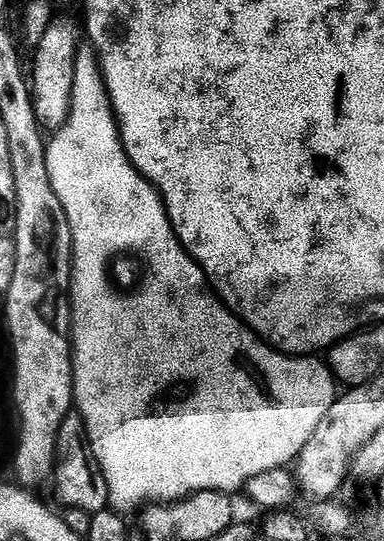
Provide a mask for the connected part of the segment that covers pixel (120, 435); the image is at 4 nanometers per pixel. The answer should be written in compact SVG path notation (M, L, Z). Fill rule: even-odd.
M80 45L75 57L75 79L67 125L52 137L55 139L50 139L46 143L48 174L51 177L53 192L60 200L61 208L64 209L69 228L72 230L71 372L75 389L73 406L83 417L94 465L99 467L99 473L107 482L110 509L116 512L128 512L127 510L139 512L148 504L176 503L180 499L190 498L193 494L205 493L207 490L230 495L233 490L242 491L246 483L255 476L271 469L290 467L298 459L313 432L317 432L317 424L325 420L336 400L337 379L326 361L319 359L318 362L315 359L318 357L315 356L292 356L276 350L274 346L264 342L254 330L244 325L230 309L225 308L223 299L215 293L203 269L188 256L186 246L179 245L179 238L171 227L167 210L160 204L158 190L131 163L118 129L112 128L116 125L115 112L111 108L111 95L107 93L104 74L105 70L100 63L99 55L90 45ZM93 188L99 192L97 194L91 192ZM73 194L77 194L77 200L83 202L81 208L73 206L71 200ZM163 238L173 247L163 246ZM146 270L147 275L144 276L143 283L132 294L122 294L121 291L115 290L115 274L143 274Z

